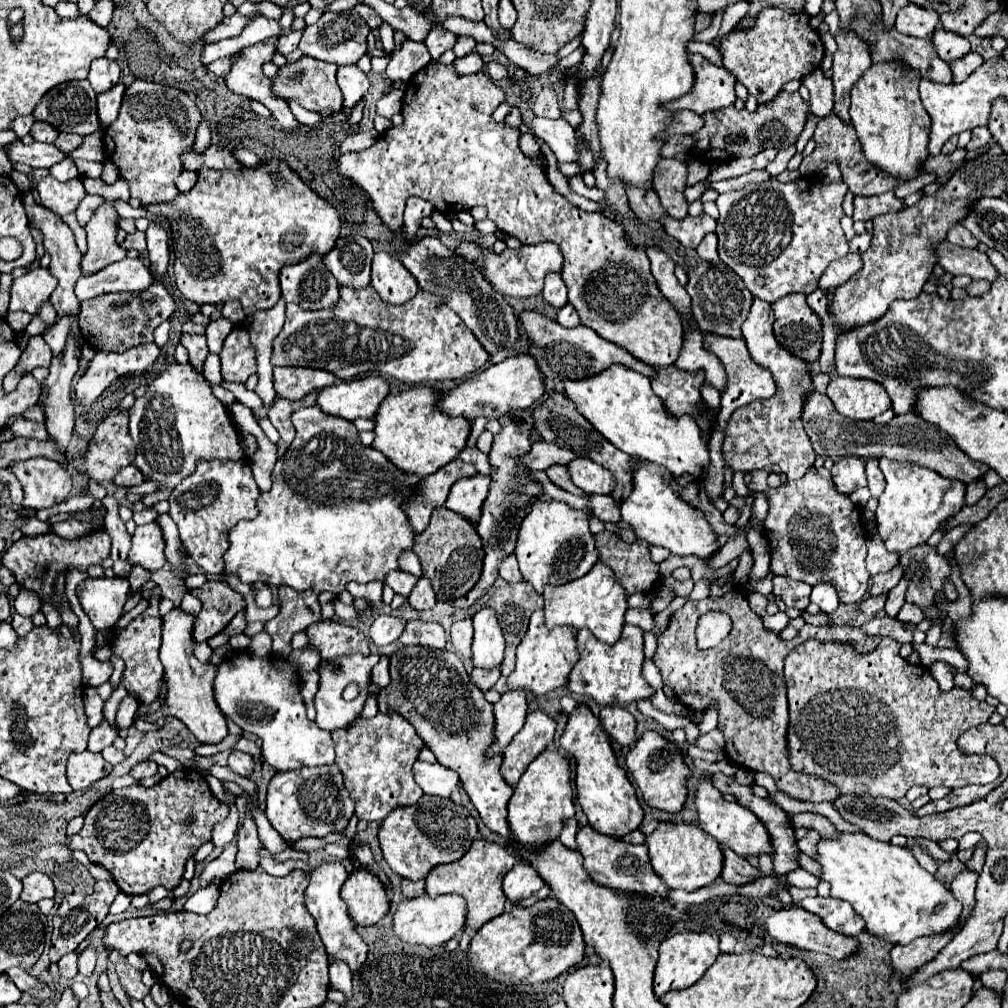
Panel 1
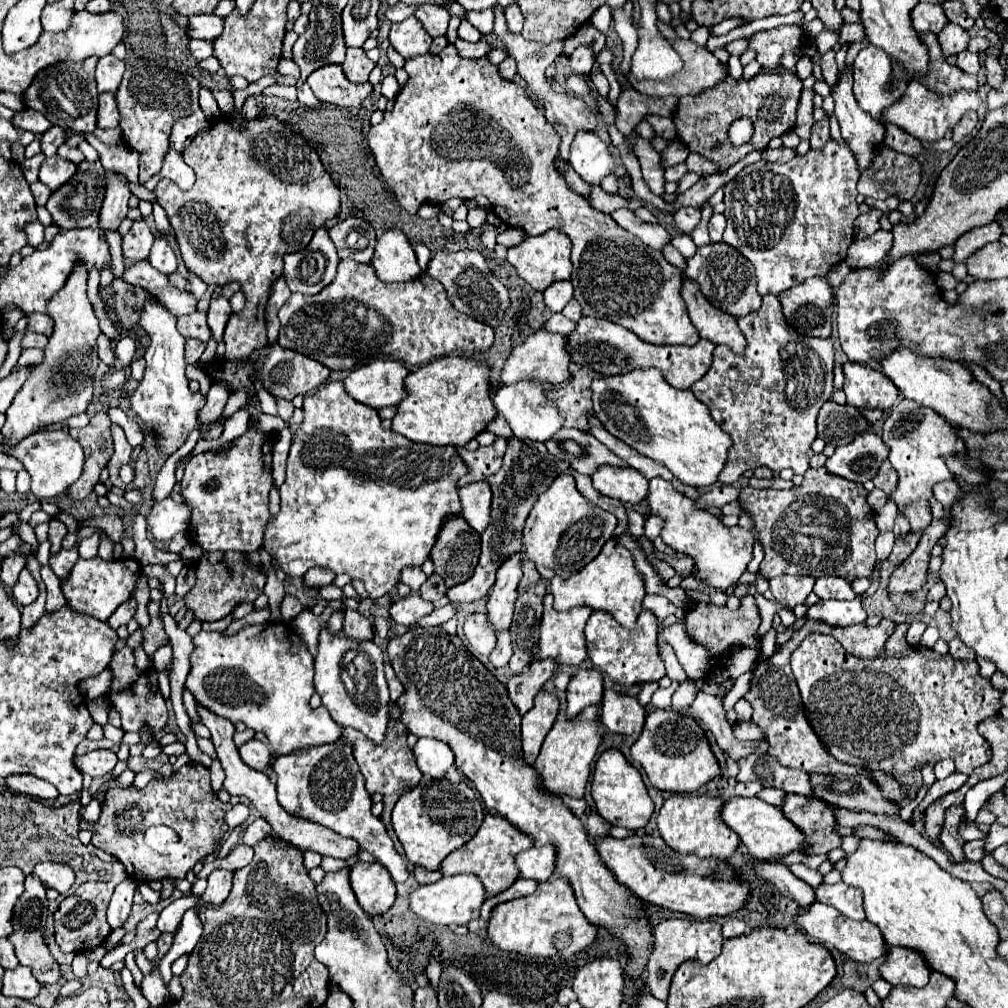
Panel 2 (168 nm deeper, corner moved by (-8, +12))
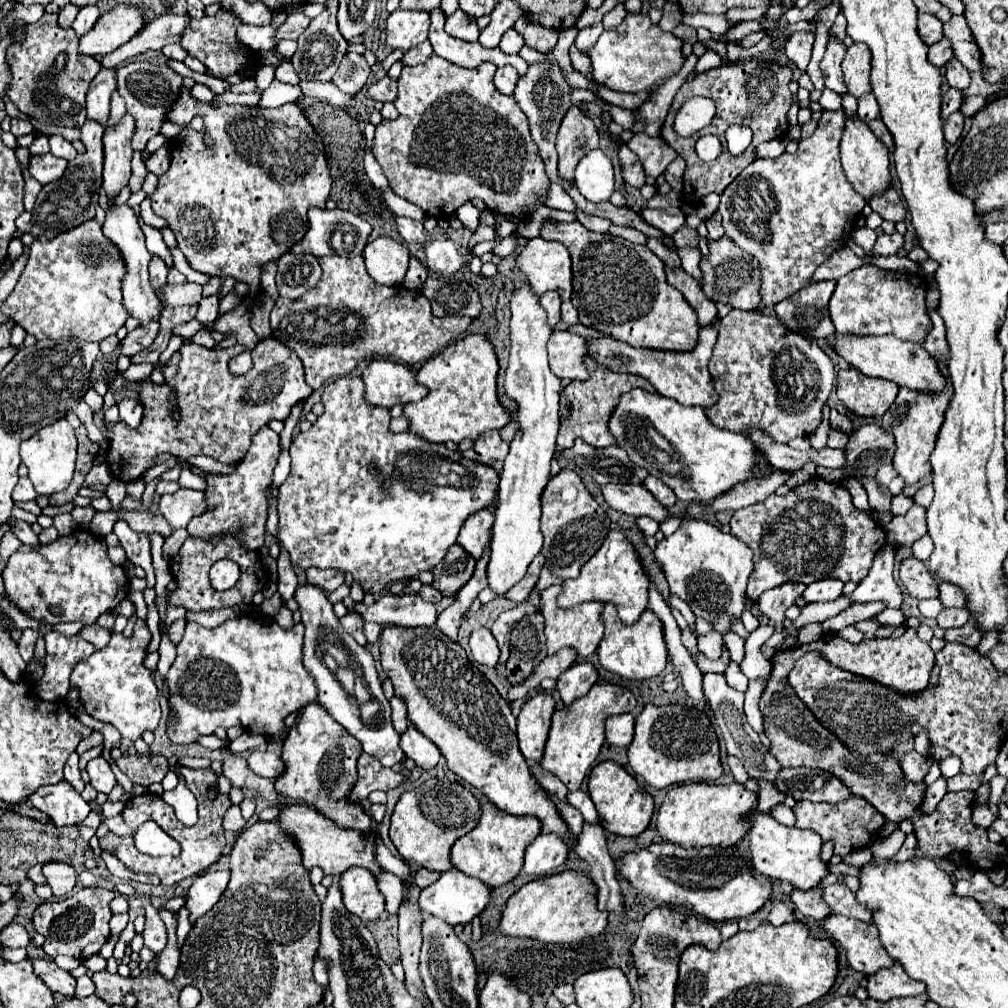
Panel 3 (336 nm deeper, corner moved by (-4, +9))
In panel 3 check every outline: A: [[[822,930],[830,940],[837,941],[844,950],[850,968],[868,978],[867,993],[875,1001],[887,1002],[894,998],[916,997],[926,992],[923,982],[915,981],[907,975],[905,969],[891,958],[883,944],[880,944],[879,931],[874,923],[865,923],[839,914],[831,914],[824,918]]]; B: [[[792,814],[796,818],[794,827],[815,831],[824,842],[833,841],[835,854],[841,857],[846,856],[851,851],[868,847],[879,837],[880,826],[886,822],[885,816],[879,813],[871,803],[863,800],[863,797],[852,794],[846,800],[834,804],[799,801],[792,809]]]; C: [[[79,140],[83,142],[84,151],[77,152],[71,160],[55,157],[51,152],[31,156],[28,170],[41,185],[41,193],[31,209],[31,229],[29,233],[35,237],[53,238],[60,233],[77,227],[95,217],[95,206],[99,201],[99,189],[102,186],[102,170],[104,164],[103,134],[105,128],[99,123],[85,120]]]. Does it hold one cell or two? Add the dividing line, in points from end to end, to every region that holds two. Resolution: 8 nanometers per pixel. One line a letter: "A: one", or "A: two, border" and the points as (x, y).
A: two, border (895, 961), (890, 966), (877, 970), (868, 978)
B: one
C: two, border (68, 162), (61, 176), (43, 186)

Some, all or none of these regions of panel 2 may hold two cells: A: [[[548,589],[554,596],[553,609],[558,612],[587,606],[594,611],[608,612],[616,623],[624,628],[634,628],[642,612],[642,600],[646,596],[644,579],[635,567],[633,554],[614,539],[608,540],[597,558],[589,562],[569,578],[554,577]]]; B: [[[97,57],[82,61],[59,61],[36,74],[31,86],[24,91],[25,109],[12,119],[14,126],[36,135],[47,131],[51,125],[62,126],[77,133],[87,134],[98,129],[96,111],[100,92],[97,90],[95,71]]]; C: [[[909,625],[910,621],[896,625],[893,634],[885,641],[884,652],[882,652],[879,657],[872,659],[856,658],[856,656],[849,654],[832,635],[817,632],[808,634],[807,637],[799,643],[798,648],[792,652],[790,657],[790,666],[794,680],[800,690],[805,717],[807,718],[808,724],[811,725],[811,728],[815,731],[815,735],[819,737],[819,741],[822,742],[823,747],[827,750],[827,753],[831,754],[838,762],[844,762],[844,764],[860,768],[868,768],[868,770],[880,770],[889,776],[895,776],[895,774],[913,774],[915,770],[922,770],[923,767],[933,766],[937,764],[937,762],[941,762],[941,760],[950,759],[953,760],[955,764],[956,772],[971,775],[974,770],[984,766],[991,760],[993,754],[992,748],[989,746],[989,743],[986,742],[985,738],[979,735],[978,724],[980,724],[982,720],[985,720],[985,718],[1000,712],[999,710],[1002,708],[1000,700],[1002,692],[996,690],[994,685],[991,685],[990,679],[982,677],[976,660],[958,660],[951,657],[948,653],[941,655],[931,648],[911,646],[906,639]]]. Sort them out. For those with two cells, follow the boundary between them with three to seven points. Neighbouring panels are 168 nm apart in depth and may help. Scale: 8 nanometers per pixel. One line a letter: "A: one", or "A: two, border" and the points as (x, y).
A: one
B: two, border (25, 108), (37, 109), (52, 124)
C: one

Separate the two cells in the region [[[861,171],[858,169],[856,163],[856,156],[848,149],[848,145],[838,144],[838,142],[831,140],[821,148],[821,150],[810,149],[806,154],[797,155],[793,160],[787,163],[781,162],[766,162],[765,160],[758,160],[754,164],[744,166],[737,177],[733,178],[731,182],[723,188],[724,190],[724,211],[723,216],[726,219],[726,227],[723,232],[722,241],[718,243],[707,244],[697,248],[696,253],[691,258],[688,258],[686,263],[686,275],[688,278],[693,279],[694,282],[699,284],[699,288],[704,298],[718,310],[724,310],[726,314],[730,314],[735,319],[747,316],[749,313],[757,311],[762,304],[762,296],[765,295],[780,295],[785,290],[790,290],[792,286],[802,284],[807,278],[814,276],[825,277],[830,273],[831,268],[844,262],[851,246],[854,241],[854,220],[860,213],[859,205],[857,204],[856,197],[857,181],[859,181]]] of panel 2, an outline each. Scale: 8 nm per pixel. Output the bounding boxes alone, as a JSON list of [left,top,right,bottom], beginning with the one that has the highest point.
[[722,140,861,296],[686,242,762,319]]

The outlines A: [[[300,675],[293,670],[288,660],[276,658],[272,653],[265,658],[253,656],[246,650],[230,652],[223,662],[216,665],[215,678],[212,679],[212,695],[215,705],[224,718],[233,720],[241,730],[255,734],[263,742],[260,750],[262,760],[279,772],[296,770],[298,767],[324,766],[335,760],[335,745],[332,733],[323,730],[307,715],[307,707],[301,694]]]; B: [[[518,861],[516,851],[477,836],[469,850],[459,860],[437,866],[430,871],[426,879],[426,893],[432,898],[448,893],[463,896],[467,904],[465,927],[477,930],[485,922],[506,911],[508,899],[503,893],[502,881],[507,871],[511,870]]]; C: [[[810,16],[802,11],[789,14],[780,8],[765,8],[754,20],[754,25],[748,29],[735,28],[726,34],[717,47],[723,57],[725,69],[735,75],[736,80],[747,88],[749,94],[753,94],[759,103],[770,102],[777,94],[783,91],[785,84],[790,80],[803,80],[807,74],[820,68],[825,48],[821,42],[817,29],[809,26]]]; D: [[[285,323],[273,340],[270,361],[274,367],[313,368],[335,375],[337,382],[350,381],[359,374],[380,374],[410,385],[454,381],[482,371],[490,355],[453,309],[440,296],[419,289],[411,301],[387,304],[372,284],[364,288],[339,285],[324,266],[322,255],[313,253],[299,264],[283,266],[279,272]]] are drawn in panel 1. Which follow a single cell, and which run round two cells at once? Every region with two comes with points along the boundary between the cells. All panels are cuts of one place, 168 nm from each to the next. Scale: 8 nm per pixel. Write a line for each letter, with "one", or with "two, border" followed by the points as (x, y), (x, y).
A: one
B: one
C: one
D: two, border (340, 285), (338, 298), (327, 308), (307, 310), (292, 302), (285, 304)

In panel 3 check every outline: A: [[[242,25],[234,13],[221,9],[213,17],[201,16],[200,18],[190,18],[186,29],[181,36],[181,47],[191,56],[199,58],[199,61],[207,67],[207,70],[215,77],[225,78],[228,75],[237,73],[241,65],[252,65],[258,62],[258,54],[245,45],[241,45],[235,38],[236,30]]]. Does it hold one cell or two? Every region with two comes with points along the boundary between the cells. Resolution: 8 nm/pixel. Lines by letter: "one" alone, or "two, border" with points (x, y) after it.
A: one

